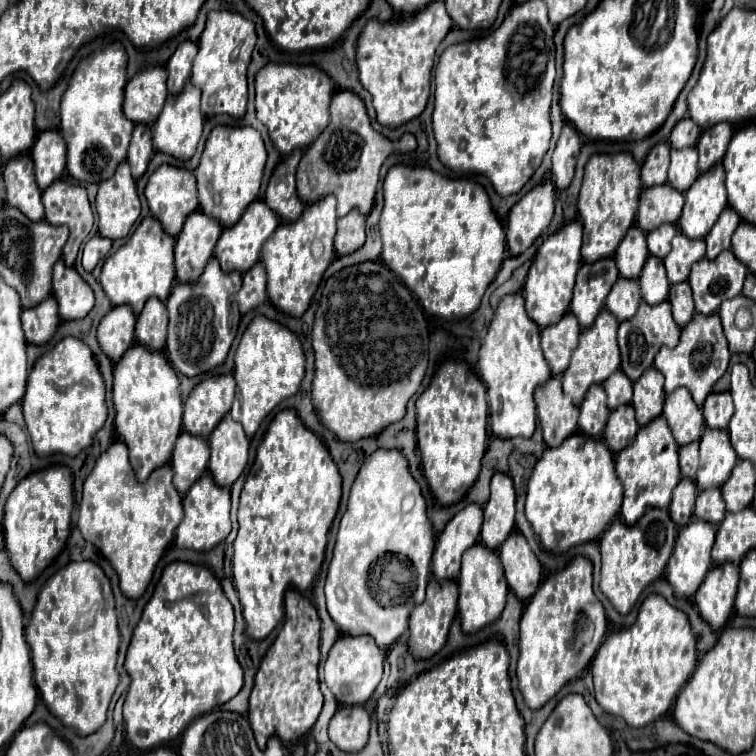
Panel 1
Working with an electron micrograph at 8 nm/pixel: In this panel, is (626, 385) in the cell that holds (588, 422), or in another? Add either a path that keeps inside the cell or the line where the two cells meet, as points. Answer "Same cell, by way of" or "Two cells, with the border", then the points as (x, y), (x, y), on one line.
Two cells, with the border (602, 384), (606, 392), (606, 403), (607, 406), (610, 408), (610, 411)

